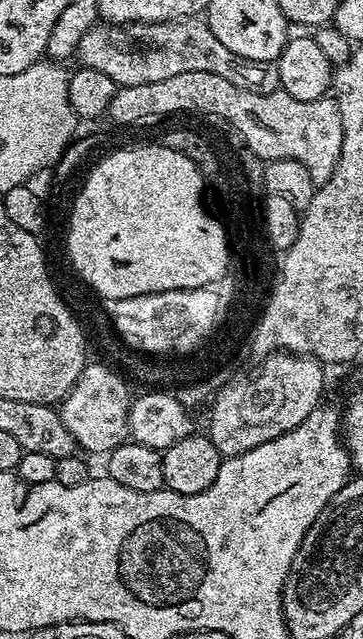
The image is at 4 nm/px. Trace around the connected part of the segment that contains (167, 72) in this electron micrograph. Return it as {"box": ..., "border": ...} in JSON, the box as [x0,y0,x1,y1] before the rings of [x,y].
{"box":[76,17,280,94],"border":[[[197,17],[178,18],[175,22],[131,22],[93,26],[80,40],[76,58],[83,67],[110,76],[118,88],[168,80],[172,76],[180,76],[180,72],[216,72],[216,76],[224,76],[224,80],[257,94],[270,94],[280,87],[280,72],[275,63],[248,60],[236,56],[236,52],[228,52],[228,48],[224,48],[224,44],[220,44],[220,40],[212,36],[212,28]]]}

